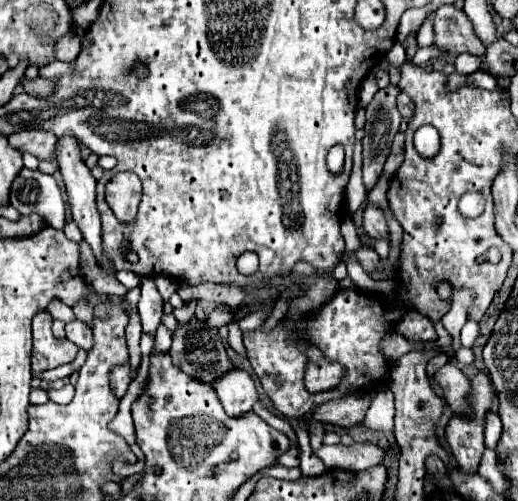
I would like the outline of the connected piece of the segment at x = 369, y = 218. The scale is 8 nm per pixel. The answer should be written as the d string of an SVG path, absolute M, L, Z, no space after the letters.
M370 204L364 210L364 230L370 234L370 238L388 238L388 226L382 208Z

